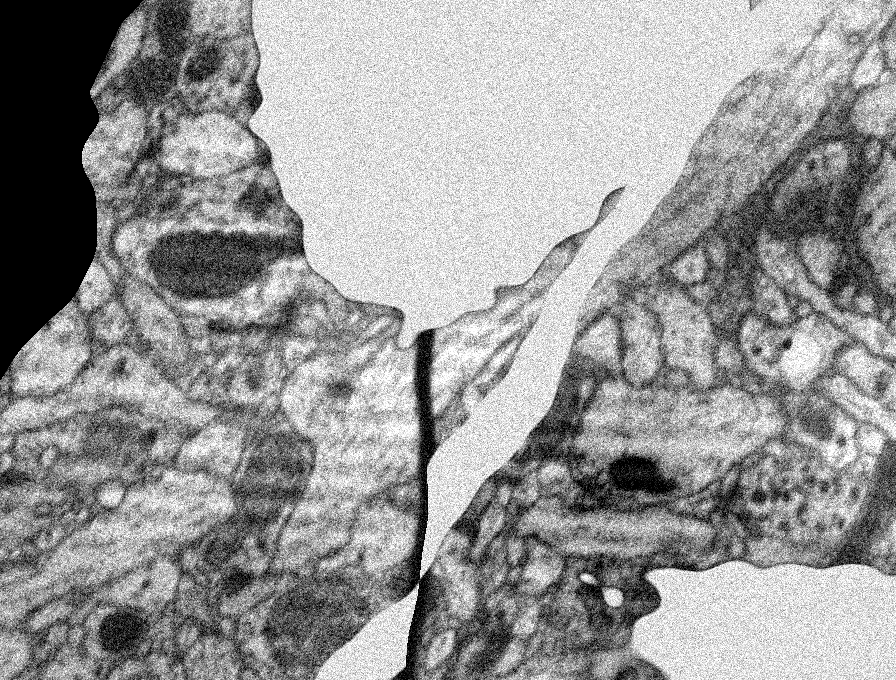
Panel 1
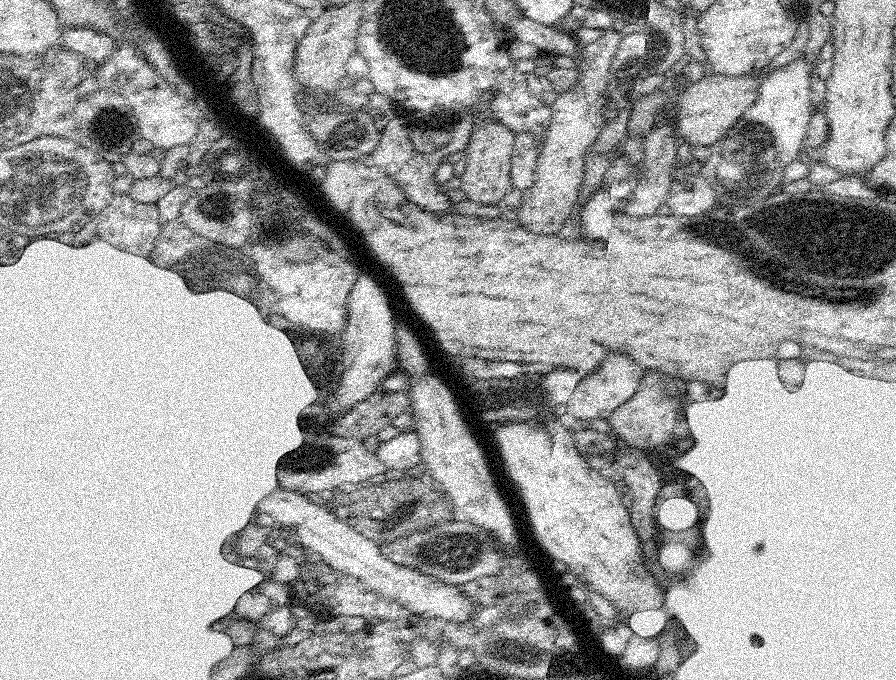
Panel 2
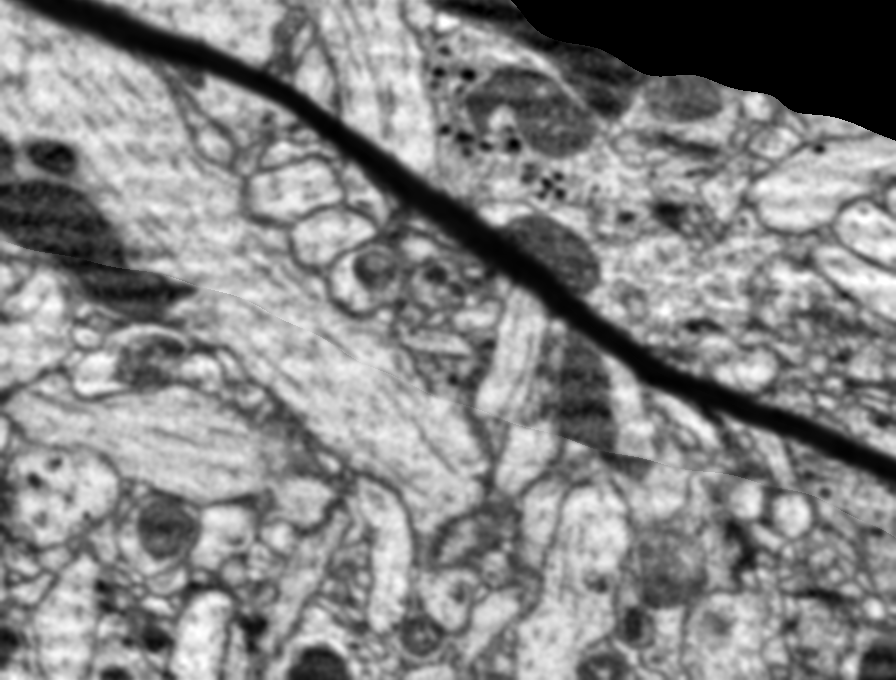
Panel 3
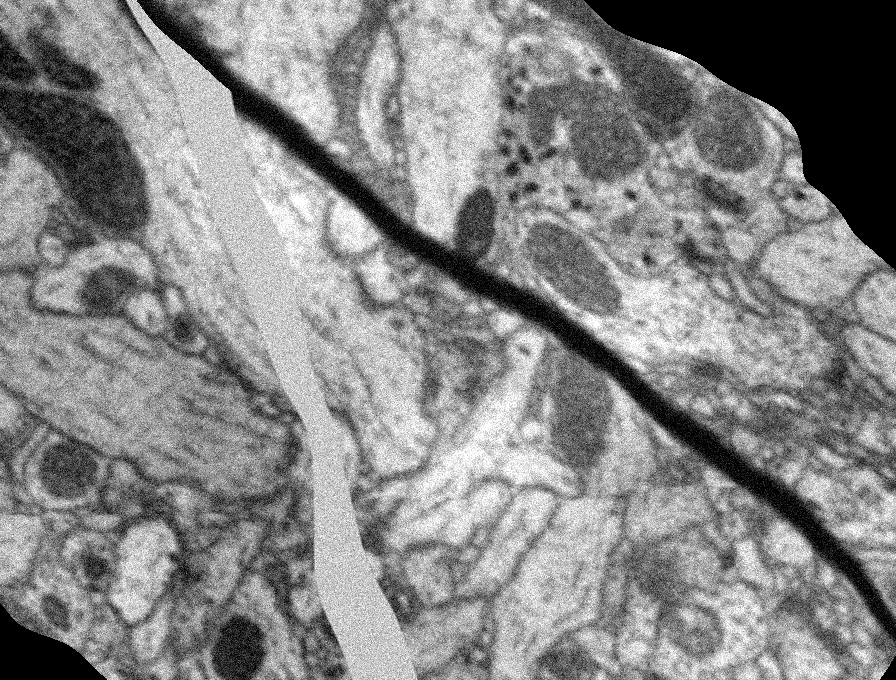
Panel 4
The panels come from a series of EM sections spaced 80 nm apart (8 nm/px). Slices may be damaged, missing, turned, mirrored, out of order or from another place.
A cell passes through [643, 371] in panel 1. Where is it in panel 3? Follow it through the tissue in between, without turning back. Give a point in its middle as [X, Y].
[320, 239]

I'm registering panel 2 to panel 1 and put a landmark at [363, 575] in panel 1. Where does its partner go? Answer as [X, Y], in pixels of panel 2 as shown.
[276, 308]

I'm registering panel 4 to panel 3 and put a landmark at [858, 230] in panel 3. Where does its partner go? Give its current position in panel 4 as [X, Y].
[882, 308]

